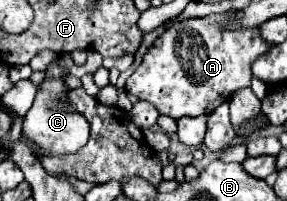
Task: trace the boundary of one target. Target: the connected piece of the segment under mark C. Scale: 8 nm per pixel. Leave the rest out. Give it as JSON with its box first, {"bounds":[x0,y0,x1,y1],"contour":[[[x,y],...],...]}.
{"bounds":[22,61,90,161],"contour":[[[52,61],[46,69],[46,77],[38,87],[34,105],[30,107],[30,111],[24,117],[24,127],[22,133],[26,135],[28,141],[34,143],[32,155],[40,161],[42,157],[50,155],[50,157],[62,157],[62,155],[70,155],[76,153],[78,149],[82,149],[88,143],[90,137],[90,127],[88,121],[70,105],[68,101],[68,91],[70,87],[62,81],[68,75],[68,71],[60,65],[60,61]]]}

